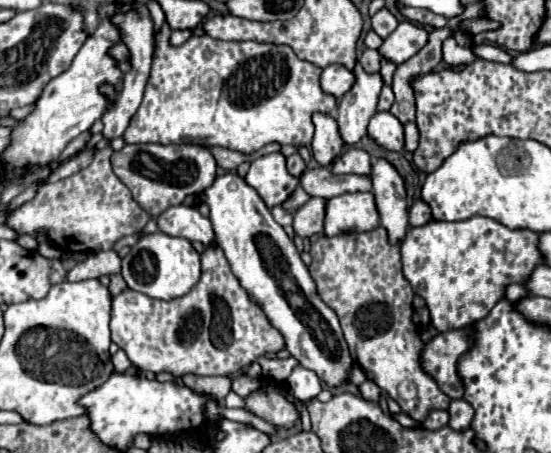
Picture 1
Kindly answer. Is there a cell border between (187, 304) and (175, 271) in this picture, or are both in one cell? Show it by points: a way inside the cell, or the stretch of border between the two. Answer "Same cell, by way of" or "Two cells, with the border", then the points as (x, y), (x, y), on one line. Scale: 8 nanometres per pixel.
Two cells, with the border (128, 288), (144, 293), (148, 297), (164, 301), (171, 301), (186, 295), (198, 283), (201, 275), (199, 252)

